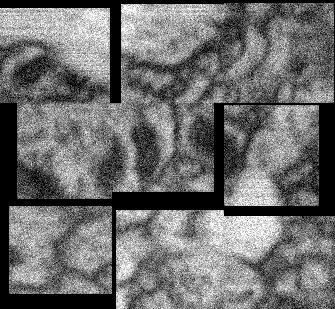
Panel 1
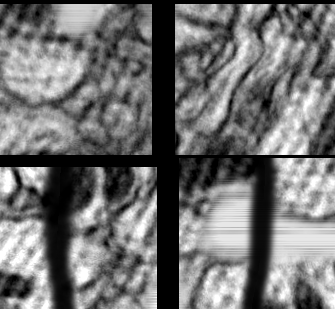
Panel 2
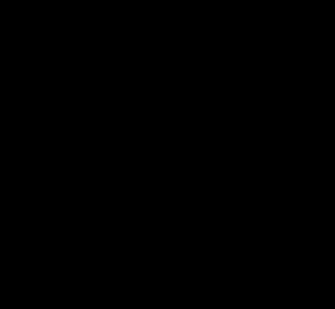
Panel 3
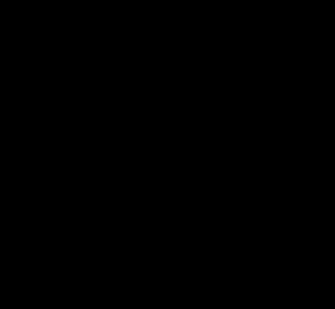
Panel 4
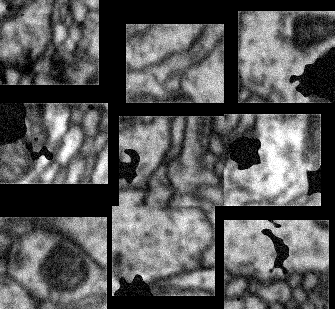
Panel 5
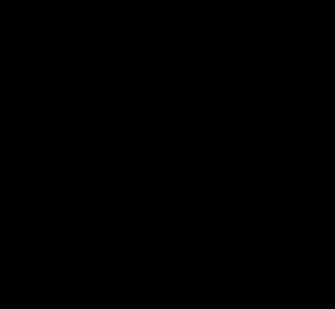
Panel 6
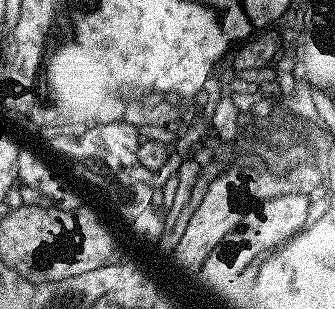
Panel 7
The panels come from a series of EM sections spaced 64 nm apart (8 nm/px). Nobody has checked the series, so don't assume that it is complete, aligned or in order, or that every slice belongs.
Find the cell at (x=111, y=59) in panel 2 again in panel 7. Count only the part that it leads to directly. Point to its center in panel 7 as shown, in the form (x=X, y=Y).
(x=318, y=274)

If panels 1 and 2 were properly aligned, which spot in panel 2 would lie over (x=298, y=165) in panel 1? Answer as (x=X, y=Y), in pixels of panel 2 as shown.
(x=116, y=11)

